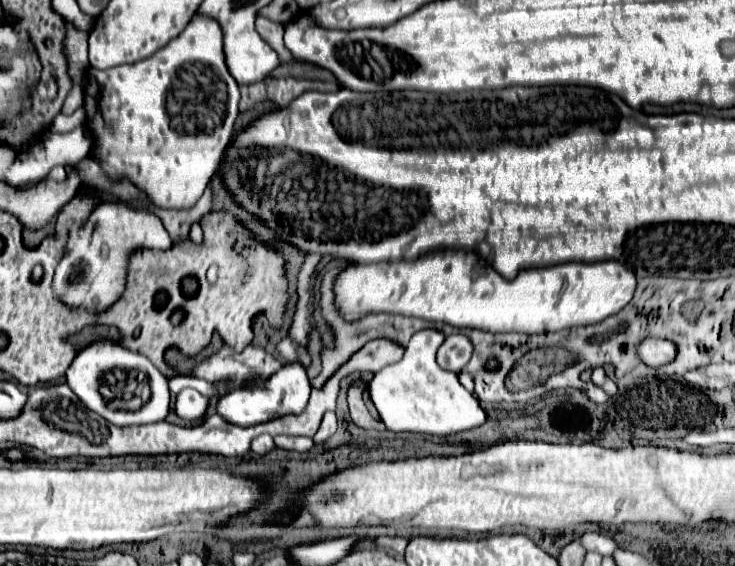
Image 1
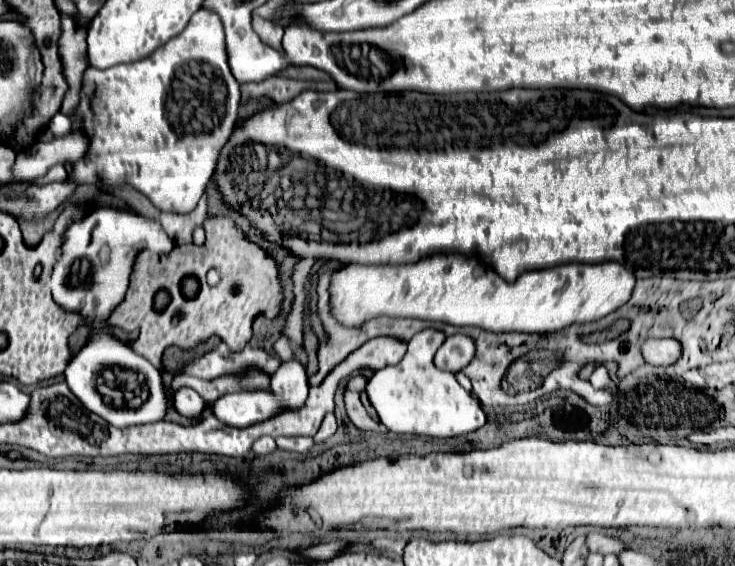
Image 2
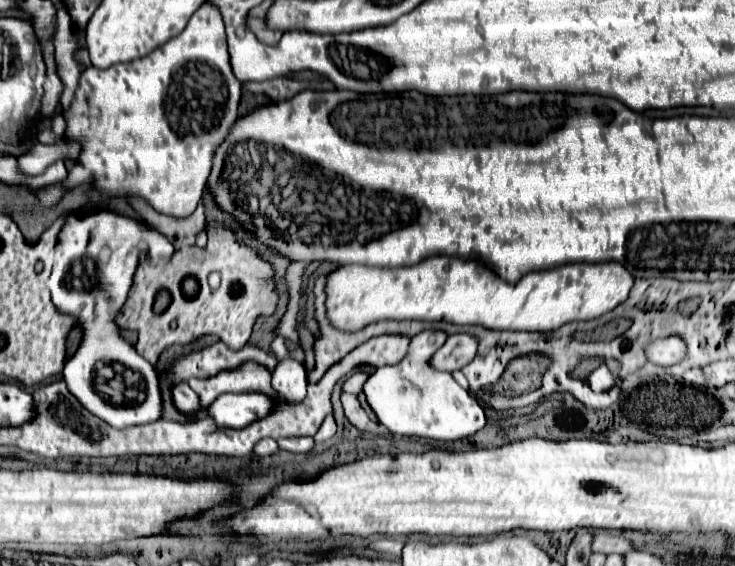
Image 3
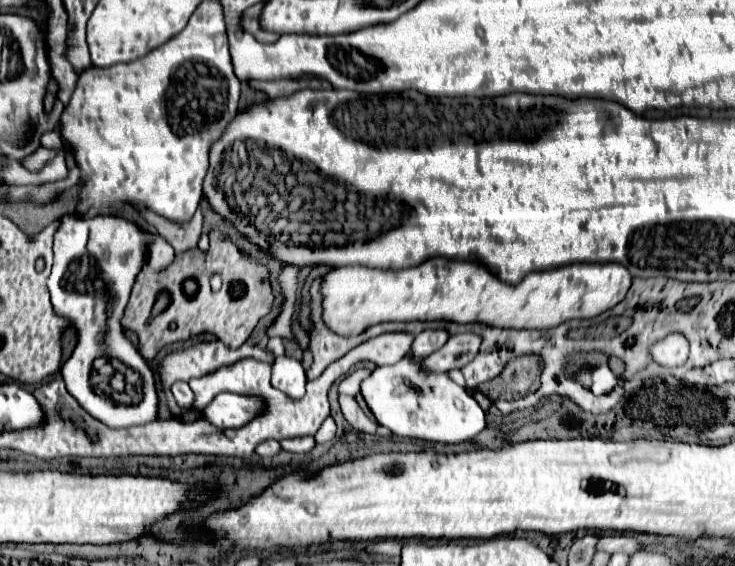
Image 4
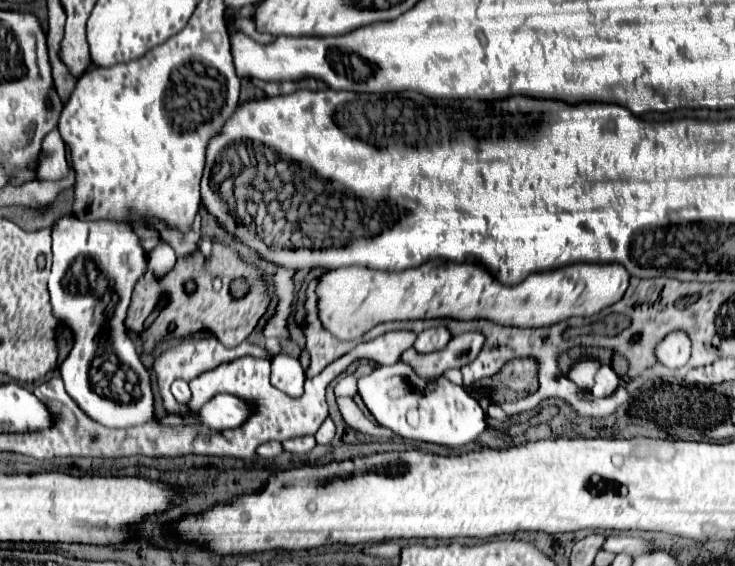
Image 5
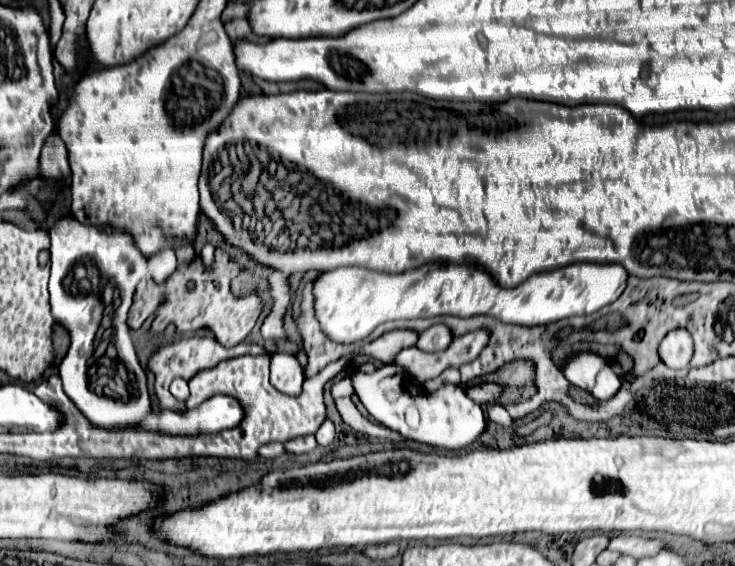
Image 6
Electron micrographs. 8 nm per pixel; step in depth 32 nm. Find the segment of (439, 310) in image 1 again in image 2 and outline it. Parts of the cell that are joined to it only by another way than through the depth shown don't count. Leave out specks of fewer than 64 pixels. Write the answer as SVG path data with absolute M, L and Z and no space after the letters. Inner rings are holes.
M436 254L416 264L362 266L348 264L332 274L330 314L350 328L380 316L480 326L494 332L556 332L574 322L594 322L628 302L634 276L620 262L562 264L522 274L514 284L502 280L476 258Z

